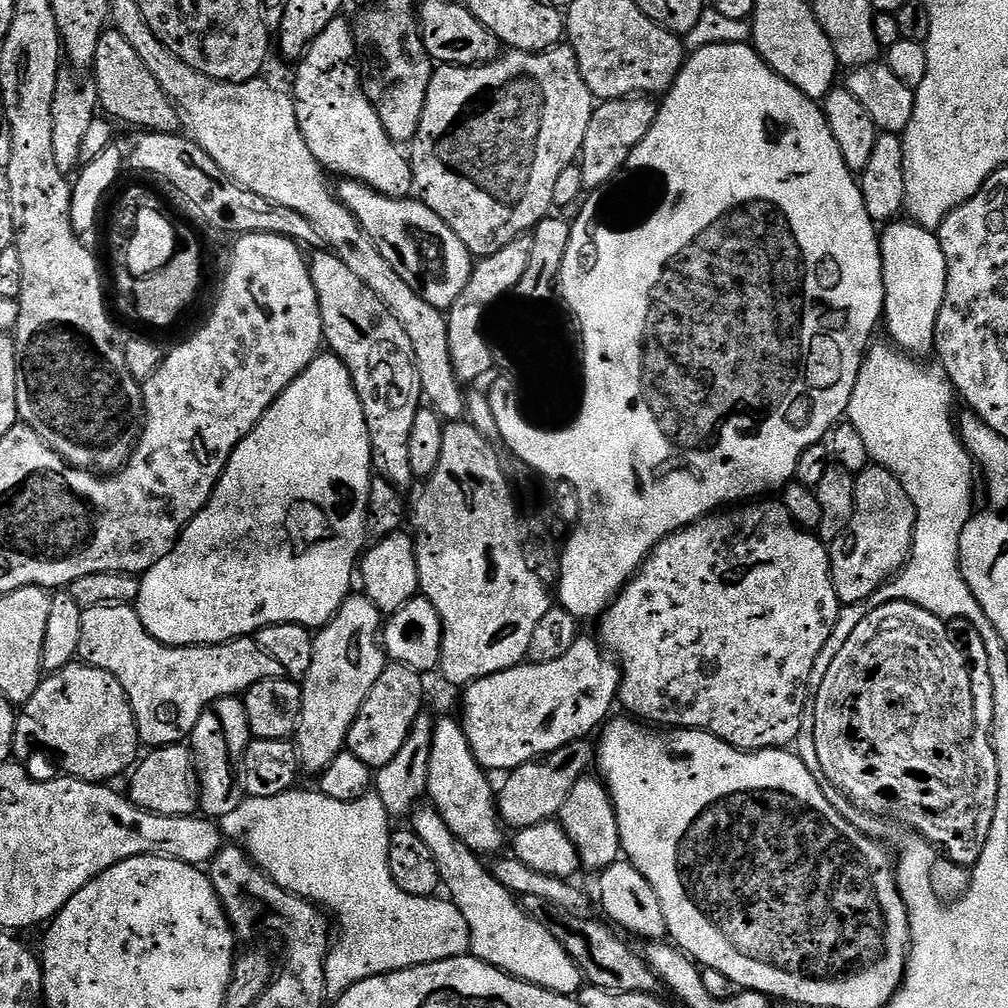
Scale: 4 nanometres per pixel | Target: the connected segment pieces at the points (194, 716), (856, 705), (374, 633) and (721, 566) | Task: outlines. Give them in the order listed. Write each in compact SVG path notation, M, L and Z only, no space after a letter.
M132 604L84 609L79 659L114 674L122 682L134 710L140 743L149 749L187 741L198 718L218 698L240 696L258 682L284 676L282 666L252 638L186 648L162 644L148 633Z
M906 602L887 604L878 610L874 610L874 614L866 614L866 618L862 618L862 622L858 622L858 626L854 629L854 634L850 634L846 646L842 646L842 650L838 650L838 658L834 658L834 662L830 662L830 670L826 670L826 678L822 678L822 686L815 689L814 703L811 705L814 710L814 750L818 750L818 762L822 762L822 770L826 774L826 778L830 778L830 782L834 782L834 786L838 790L842 790L848 799L853 800L858 806L862 806L867 812L883 816L889 821L903 826L905 829L921 832L933 845L941 844L944 847L944 850L942 850L943 855L954 863L963 866L975 866L982 858L982 850L986 846L986 838L990 838L990 826L994 822L994 810L998 806L998 762L994 758L994 750L992 749L994 694L992 693L992 685L988 682L978 685L976 692L972 689L972 672L968 669L968 656L956 645L956 640L948 633L948 628L949 625L934 614L930 614L926 610L922 610L918 606L907 604Z
M349 594L344 599L342 606L332 616L332 621L325 624L323 628L319 629L314 636L314 659L310 662L310 670L306 670L302 681L300 693L302 694L302 710L300 711L300 725L296 727L296 734L294 743L296 746L296 753L300 759L300 767L305 773L313 772L319 774L326 770L326 766L330 766L330 762L334 762L334 758L338 758L338 754L345 751L348 743L348 735L350 734L350 726L354 726L354 718L358 718L358 710L362 706L362 702L366 702L366 694L370 694L370 689L373 688L374 682L378 682L378 678L382 674L382 670L386 666L386 657L384 654L384 645L382 643L382 614L374 606L374 602L369 600L367 595Z
M768 498L763 502L748 502L743 506L717 510L710 516L695 520L679 532L670 534L661 544L657 544L641 564L636 575L625 584L624 591L599 617L598 640L618 661L620 670L618 704L628 711L625 713L641 721L651 722L656 726L667 726L672 730L695 728L697 732L708 732L711 736L716 736L741 750L787 749L795 741L802 726L802 714L810 700L814 662L818 654L822 654L822 646L826 646L826 638L830 638L838 622L841 607L832 581L832 557L829 545L821 540L819 535L793 523L783 503L776 501L775 504L772 498Z

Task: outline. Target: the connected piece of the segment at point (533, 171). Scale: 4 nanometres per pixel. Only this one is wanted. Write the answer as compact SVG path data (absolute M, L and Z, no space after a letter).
M557 46L546 52L505 51L488 64L478 64L475 68L460 68L456 64L445 64L437 67L432 74L430 90L426 94L426 106L422 110L422 122L418 122L418 134L410 142L410 163L412 165L412 190L415 199L422 201L458 238L462 238L462 246L479 258L498 254L502 246L510 246L510 242L519 240L521 236L531 233L536 223L553 211L554 186L562 170L573 167L577 163L582 150L582 138L586 138L586 126L590 126L594 97L586 86L580 73L578 58L571 47Z

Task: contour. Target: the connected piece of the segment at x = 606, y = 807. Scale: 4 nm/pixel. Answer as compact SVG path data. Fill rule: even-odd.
M592 774L578 778L578 782L574 782L574 790L570 790L570 798L566 798L562 806L558 819L566 834L570 834L570 842L574 842L580 855L581 865L585 869L603 870L621 859L618 818L612 795L608 793L608 786L603 780Z

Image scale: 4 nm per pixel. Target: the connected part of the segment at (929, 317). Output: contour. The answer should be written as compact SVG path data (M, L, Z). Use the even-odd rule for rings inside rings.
M893 222L879 233L880 253L882 254L882 278L884 279L883 327L888 327L887 339L905 354L924 358L936 347L936 327L942 302L946 298L946 254L942 254L940 237L933 229L923 228L911 222Z

